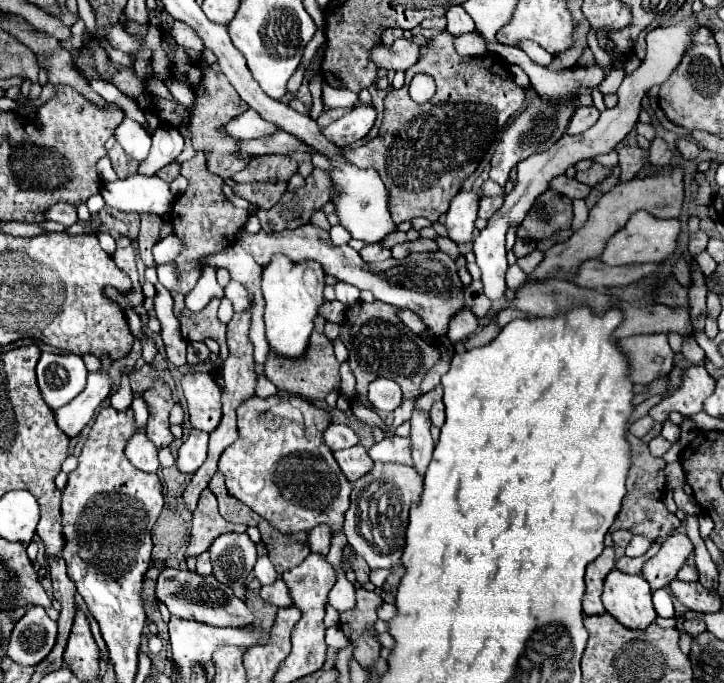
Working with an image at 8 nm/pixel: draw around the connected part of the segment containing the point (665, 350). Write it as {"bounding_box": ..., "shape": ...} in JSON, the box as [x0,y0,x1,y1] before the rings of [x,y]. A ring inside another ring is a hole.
{"bounding_box":[621,334,673,384],"shape":[[[641,334],[621,338],[621,348],[631,358],[631,380],[635,384],[649,384],[673,370],[673,350],[667,334]]]}

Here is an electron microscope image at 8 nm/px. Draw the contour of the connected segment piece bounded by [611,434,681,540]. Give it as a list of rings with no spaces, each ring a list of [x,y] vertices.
[[[627,434],[627,440],[631,442],[633,466],[631,466],[629,478],[627,478],[627,494],[623,498],[623,508],[617,514],[617,520],[613,522],[611,532],[625,528],[625,530],[631,530],[633,534],[645,534],[651,540],[665,538],[667,534],[671,534],[681,524],[677,520],[677,516],[671,514],[667,510],[667,506],[663,504],[663,494],[665,494],[665,460],[651,456],[647,444],[641,438],[637,438],[633,434]]]

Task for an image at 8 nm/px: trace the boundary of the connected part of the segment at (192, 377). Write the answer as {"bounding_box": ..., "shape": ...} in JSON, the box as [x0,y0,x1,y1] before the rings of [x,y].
{"bounding_box":[181,372,221,432],"shape":[[[189,372],[181,380],[189,406],[189,422],[197,430],[213,432],[221,420],[221,388],[207,372]]]}

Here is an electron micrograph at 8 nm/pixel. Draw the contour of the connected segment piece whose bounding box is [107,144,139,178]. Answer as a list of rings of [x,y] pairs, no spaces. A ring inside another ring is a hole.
[[[115,144],[115,146],[109,150],[107,156],[109,156],[109,160],[111,160],[111,164],[113,164],[113,170],[117,172],[119,178],[127,178],[127,176],[131,176],[133,172],[137,172],[137,168],[139,168],[139,162],[135,162],[133,158],[129,158],[119,144]]]

